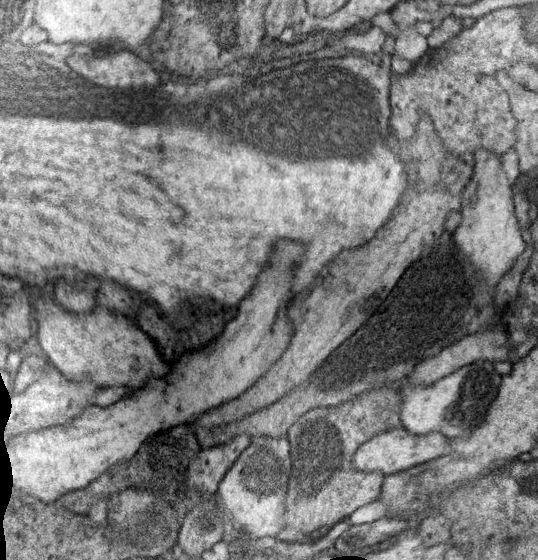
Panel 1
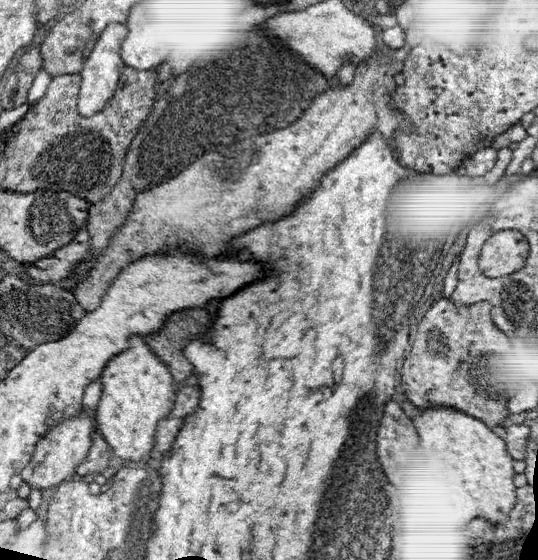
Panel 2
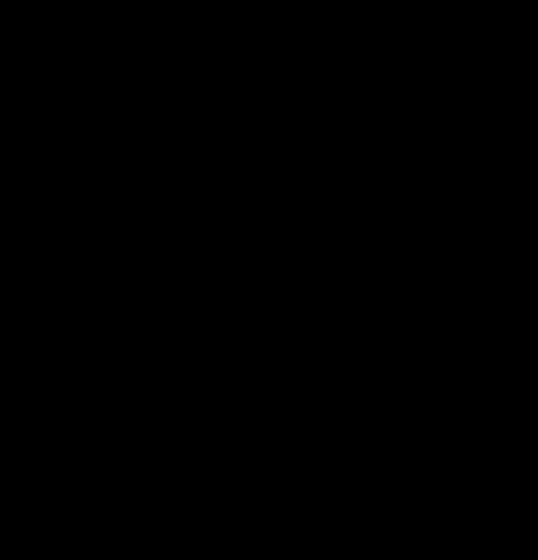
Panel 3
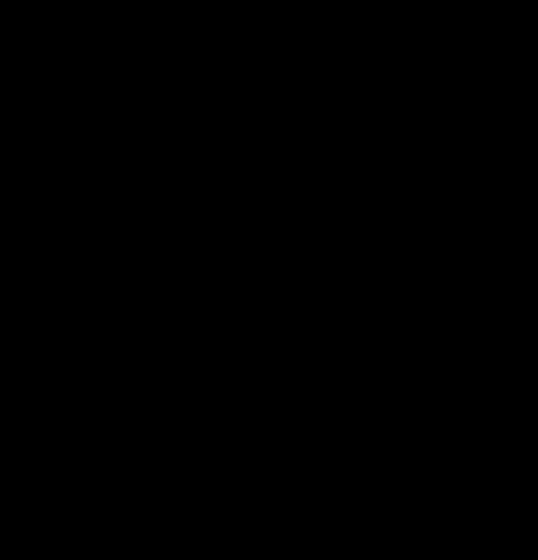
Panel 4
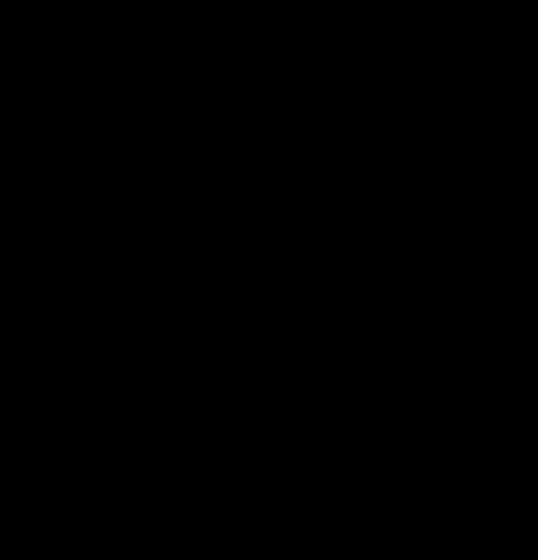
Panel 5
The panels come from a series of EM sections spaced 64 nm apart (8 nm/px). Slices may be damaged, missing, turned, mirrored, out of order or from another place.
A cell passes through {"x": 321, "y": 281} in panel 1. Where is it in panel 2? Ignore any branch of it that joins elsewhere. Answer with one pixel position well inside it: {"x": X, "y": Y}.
{"x": 259, "y": 180}

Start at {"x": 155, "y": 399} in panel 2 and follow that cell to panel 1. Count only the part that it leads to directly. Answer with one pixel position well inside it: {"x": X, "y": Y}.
{"x": 111, "y": 350}

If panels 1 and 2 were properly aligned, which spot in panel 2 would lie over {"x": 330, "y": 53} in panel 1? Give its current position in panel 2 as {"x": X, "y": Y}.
{"x": 451, "y": 236}

